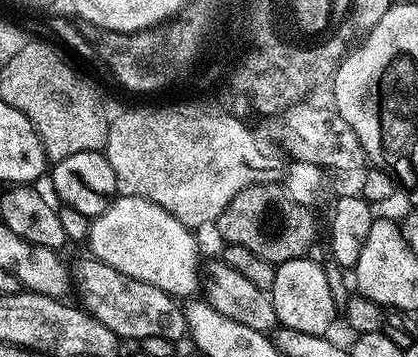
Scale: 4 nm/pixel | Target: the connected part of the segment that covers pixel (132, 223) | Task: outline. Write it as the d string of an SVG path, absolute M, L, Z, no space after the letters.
M119 196L91 221L84 242L90 245L89 253L93 257L116 268L116 272L124 272L124 276L132 276L132 280L144 280L144 284L160 288L175 300L186 300L200 290L198 242L194 234L191 227L164 212L160 204L152 204L152 200L140 196Z

